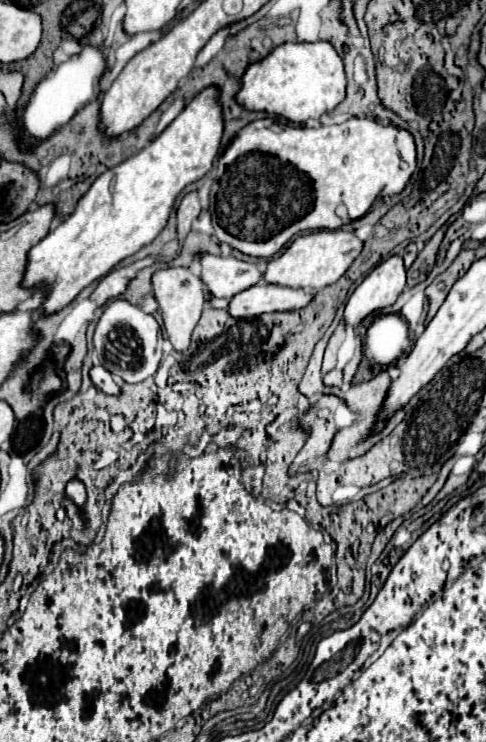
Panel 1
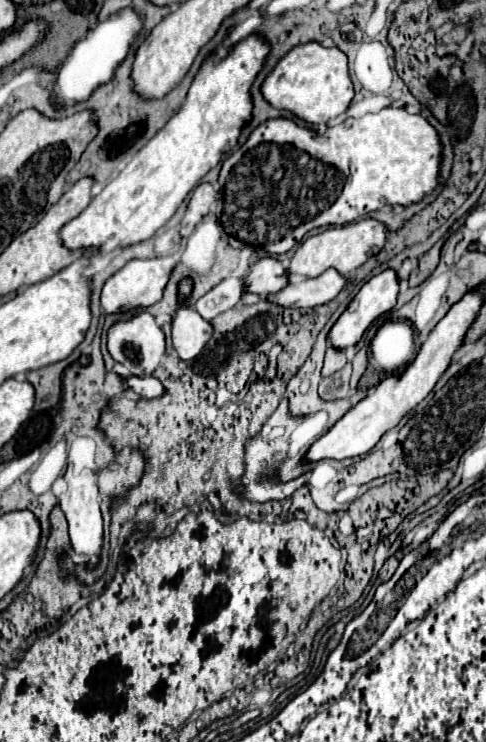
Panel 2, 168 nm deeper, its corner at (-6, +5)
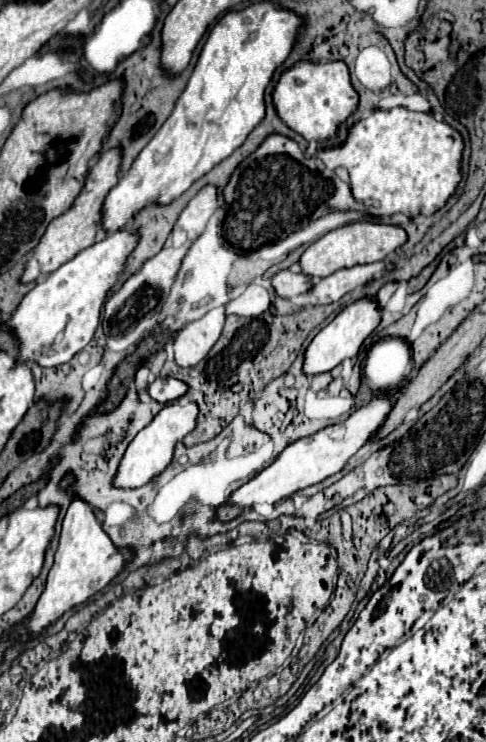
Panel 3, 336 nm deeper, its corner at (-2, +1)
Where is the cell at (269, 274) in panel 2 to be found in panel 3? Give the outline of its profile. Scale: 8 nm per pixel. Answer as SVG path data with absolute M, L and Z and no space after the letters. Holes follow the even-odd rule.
M281 270L279 274L273 276L273 288L281 298L293 298L297 294L309 292L313 286L311 276L303 272L291 272L291 270Z

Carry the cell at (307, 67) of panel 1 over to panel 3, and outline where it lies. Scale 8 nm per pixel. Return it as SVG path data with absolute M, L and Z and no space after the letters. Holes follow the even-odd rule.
M297 62L285 70L273 90L273 102L279 118L307 142L329 140L337 136L339 126L357 110L359 94L355 92L345 62Z

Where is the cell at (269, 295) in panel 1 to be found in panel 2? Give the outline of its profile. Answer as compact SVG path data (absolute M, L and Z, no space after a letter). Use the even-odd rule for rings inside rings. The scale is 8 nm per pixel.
M329 268L317 278L303 278L287 284L279 294L269 294L265 300L275 302L283 308L313 308L333 300L345 286L345 278Z

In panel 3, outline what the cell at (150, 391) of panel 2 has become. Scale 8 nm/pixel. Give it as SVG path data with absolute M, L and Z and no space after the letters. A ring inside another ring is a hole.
M155 378L155 382L149 386L149 394L161 404L179 400L187 390L189 386L177 378Z

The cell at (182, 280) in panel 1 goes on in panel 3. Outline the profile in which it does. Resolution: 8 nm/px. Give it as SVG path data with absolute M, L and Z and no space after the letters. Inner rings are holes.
M225 308L211 310L205 320L185 324L173 338L175 362L187 368L199 364L209 354L213 344L219 340L223 322L225 322Z

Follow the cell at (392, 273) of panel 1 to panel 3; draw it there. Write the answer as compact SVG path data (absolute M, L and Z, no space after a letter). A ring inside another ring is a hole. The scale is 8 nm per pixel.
M361 298L357 302L353 302L351 306L347 306L341 314L335 316L335 320L331 324L327 324L307 346L305 350L305 360L303 360L303 372L311 378L315 374L321 372L329 372L333 370L337 364L341 364L345 358L353 358L357 356L361 344L365 342L365 338L379 326L381 322L381 312L377 308L377 300L375 298Z

